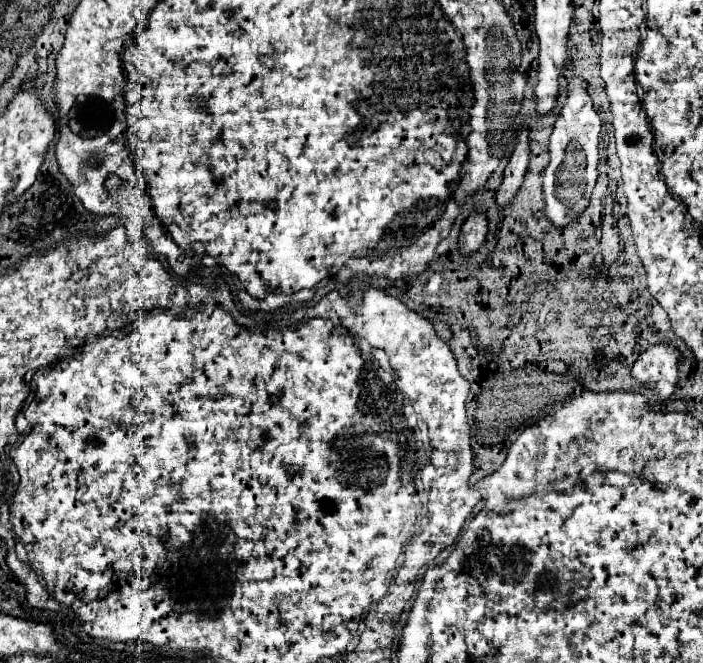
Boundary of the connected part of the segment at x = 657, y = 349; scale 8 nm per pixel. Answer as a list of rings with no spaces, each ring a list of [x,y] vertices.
[[[671,344],[651,346],[645,352],[641,352],[637,362],[633,364],[633,378],[641,382],[659,380],[655,382],[655,386],[649,384],[649,388],[657,392],[661,400],[667,400],[677,388],[679,360],[681,360],[679,348]]]

